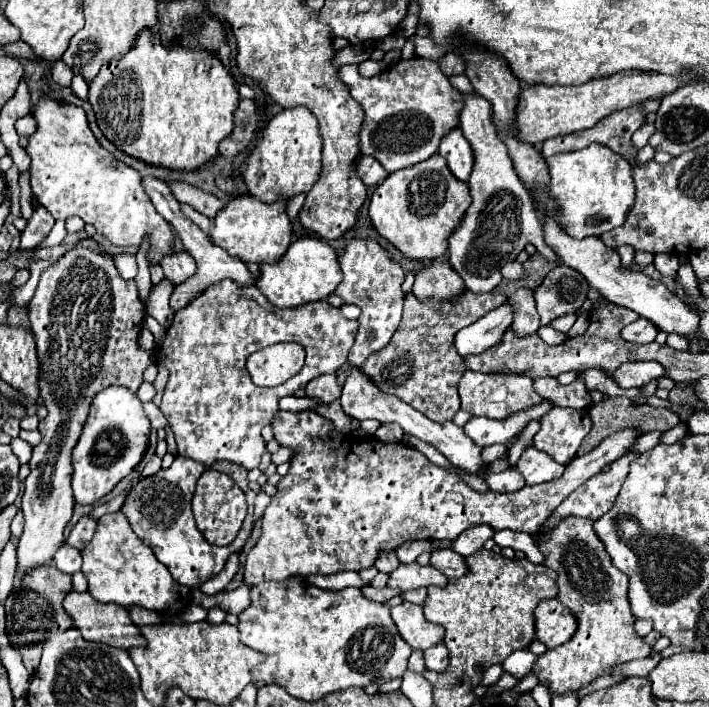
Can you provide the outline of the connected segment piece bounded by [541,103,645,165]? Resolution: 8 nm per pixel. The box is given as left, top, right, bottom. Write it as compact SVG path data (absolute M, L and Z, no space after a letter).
M637 103L633 107L621 109L609 117L601 119L591 129L547 139L541 147L541 153L543 153L543 157L551 157L555 153L575 151L575 149L583 149L591 143L601 143L601 145L607 145L609 149L617 151L619 155L623 155L631 165L635 165L637 149L633 147L631 137L641 125L645 125L645 113L641 111L641 103Z

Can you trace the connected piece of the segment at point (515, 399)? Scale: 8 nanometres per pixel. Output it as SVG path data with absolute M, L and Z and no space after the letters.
M466 370L461 378L459 397L461 397L461 409L473 415L489 417L489 419L505 419L511 413L529 409L543 401L543 397L539 397L539 393L535 391L533 380L530 377L515 374L485 374L471 370Z

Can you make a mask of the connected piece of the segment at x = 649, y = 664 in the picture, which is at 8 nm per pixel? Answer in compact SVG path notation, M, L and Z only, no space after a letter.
M651 653L647 659L639 659L639 661L631 661L625 663L617 669L611 671L611 675L627 675L627 677L647 677L651 673L651 669L661 661L663 657L659 653Z

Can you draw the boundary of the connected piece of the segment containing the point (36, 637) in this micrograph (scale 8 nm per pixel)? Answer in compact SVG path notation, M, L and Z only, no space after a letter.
M57 567L35 569L25 577L17 577L7 601L7 635L11 645L21 651L27 669L37 669L41 659L41 647L51 633L63 633L73 625L73 619L63 609L63 599L71 591L71 575L61 573Z

